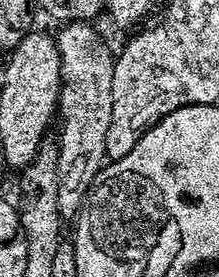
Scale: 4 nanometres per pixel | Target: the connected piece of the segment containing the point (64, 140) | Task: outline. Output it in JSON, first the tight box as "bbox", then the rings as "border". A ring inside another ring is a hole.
{"bbox":[54,22,116,220],"border":[[[69,22],[60,25],[58,27],[59,34],[54,35],[57,52],[61,56],[61,76],[63,77],[59,87],[57,107],[57,130],[59,126],[59,135],[57,135],[59,144],[57,204],[60,215],[67,220],[74,219],[78,215],[93,180],[108,161],[105,132],[109,132],[109,120],[113,120],[113,68],[116,55],[113,50],[111,54],[106,40],[93,27],[91,22]]]}

